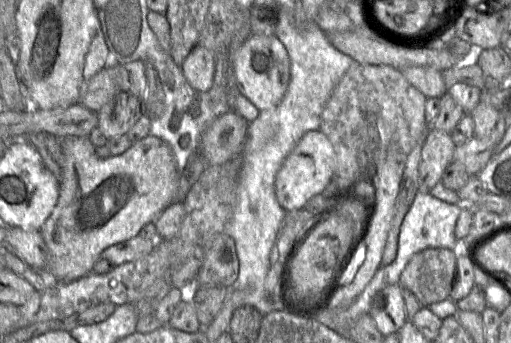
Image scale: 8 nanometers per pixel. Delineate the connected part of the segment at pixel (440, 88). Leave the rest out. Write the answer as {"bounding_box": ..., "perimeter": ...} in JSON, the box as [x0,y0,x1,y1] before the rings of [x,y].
{"bounding_box":[400,66,448,98],"perimeter":[[[409,66],[400,71],[407,81],[427,98],[441,98],[448,92],[442,71],[427,66]]]}

